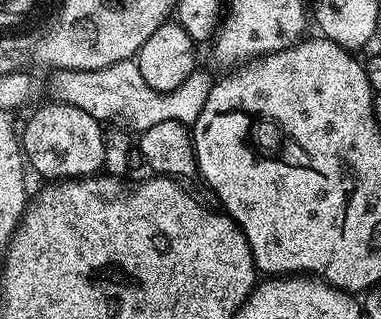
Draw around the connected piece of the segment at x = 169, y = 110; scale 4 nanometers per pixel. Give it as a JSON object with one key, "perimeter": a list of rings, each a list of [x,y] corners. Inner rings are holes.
{"perimeter":[[[135,60],[110,64],[110,68],[98,68],[97,70],[52,70],[49,75],[49,95],[47,97],[51,101],[65,102],[74,108],[82,108],[82,112],[90,112],[90,116],[94,116],[101,124],[111,123],[108,122],[111,118],[122,118],[129,122],[126,124],[136,132],[154,128],[154,124],[162,124],[165,120],[174,120],[185,124],[196,122],[202,112],[202,104],[206,104],[206,96],[210,96],[214,81],[213,75],[208,75],[203,68],[197,68],[190,76],[186,76],[186,80],[182,80],[182,84],[178,84],[178,88],[174,88],[170,92],[158,92],[154,88],[150,88],[150,84],[146,84],[146,80],[142,80],[142,72]]]}

